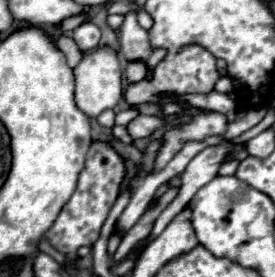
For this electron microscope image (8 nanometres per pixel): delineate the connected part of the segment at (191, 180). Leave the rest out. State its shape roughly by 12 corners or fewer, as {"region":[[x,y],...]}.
{"region":[[228,142],[202,150],[182,172],[180,194],[156,218],[140,254],[172,216],[216,176],[232,148]]}

